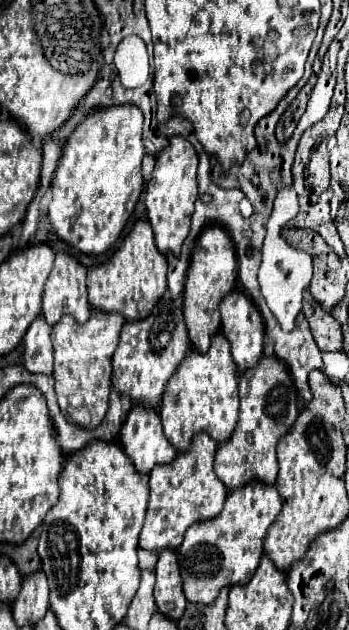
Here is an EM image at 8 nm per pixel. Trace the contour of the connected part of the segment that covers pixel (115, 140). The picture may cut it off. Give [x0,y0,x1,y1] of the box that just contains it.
[49,105,145,255]

